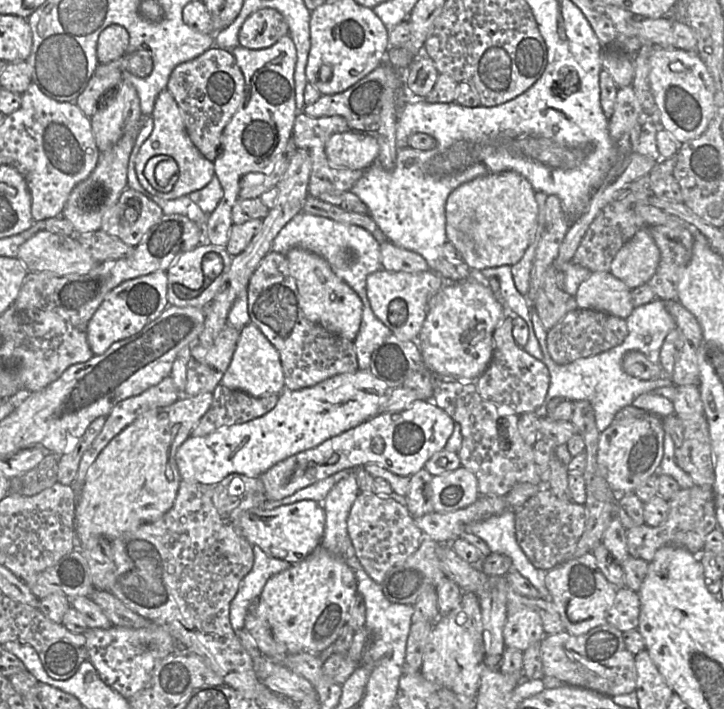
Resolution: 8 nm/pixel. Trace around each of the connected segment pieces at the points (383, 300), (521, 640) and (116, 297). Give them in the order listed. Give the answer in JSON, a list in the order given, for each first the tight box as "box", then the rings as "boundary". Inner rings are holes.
[{"box":[366,268,448,341],"boundary":[[[381,268],[367,276],[366,293],[374,315],[387,326],[392,335],[403,341],[416,340],[426,318],[429,300],[448,282],[437,272],[391,272]]]},{"box":[503,608,546,651],"boundary":[[[529,608],[507,612],[503,627],[503,640],[506,648],[525,651],[546,636],[539,614]]]},{"box":[87,271,169,355],"boundary":[[[166,271],[150,273],[121,283],[105,296],[88,322],[87,341],[91,351],[94,355],[101,355],[113,343],[137,334],[169,305]]]}]

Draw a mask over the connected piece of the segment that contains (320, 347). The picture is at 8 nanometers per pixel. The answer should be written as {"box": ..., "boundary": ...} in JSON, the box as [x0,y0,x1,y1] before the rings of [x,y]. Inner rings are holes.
{"box":[246,250,358,390],"boundary":[[[270,250],[253,272],[246,293],[249,323],[255,325],[278,351],[285,390],[311,387],[335,375],[358,370],[354,342],[306,318],[286,255]]]}

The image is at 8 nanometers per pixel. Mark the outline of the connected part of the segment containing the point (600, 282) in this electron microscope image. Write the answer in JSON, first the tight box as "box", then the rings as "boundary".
{"box":[574,271,634,319],"boundary":[[[609,271],[592,273],[574,298],[579,308],[593,309],[626,319],[634,310],[631,290]]]}

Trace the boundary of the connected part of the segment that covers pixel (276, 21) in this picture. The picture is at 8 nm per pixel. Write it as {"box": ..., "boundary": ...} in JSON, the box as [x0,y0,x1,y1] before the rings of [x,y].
{"box":[239,8,289,50],"boundary":[[[263,8],[251,14],[242,24],[239,34],[239,46],[251,50],[271,47],[282,37],[289,36],[289,27],[277,10]]]}

